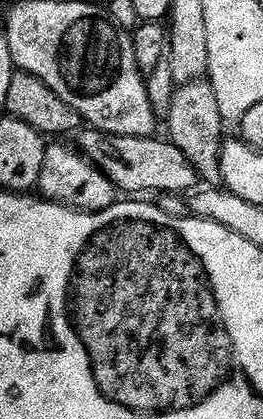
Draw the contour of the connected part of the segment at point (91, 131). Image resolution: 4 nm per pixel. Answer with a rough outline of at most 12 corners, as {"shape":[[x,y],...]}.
{"shape":[[87,125],[77,149],[120,192],[179,197],[195,166],[170,138]]}

